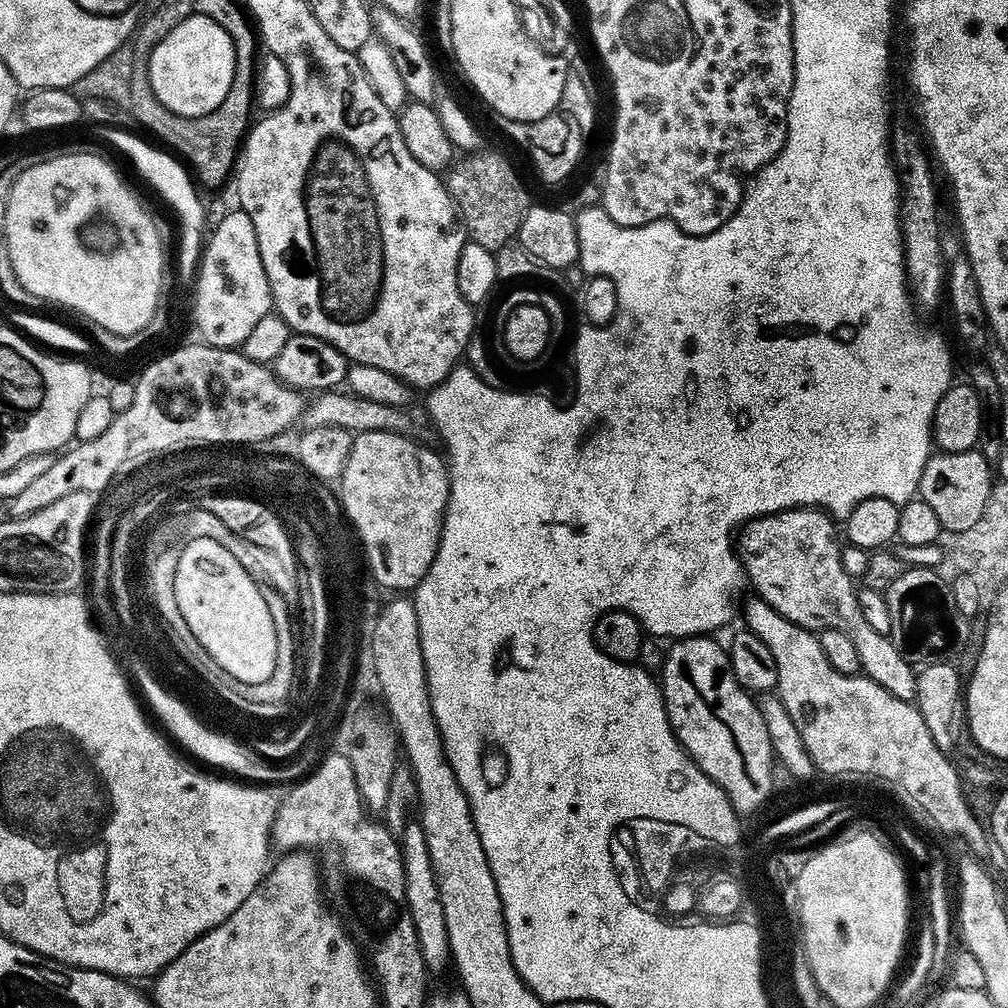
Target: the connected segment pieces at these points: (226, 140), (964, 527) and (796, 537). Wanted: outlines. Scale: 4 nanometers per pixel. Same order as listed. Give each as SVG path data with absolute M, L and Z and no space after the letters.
M251 39L238 44L234 82L222 106L218 106L218 110L208 112L205 116L195 118L185 118L171 112L156 97L156 92L148 92L148 84L152 80L144 80L144 76L140 76L140 68L132 68L127 107L132 108L133 118L150 135L157 136L165 149L178 154L179 159L186 162L187 167L194 173L195 179L208 188L220 188L227 180L229 183L238 164L238 153L250 131L248 119L252 116L252 108L254 109L254 85L258 75L257 61L252 61L252 45Z
M981 451L940 452L928 459L918 496L926 502L926 506L934 510L938 522L942 522L945 533L971 534L974 526L982 522L982 514L986 514L986 506L992 497L993 487L994 468Z
M794 508L782 510L773 516L763 516L760 520L750 520L738 532L738 555L744 565L747 583L756 587L755 595L764 600L778 614L785 616L790 622L802 626L808 632L823 634L837 632L846 634L850 642L854 642L854 650L858 650L860 668L868 679L878 682L894 698L915 701L918 690L917 669L896 649L891 636L878 634L870 622L862 614L858 588L855 588L852 573L846 570L842 547L836 541L836 524L829 513L814 508Z

